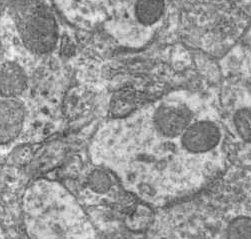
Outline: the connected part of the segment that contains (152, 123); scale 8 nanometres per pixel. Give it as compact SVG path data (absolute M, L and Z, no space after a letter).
M185 87L171 88L160 98L146 101L143 105L135 107L131 113L124 117L114 117L111 115L105 119L97 127L86 147L87 161L95 166L101 166L110 170L118 178L124 192L134 194L140 202L147 204L153 210L159 210L177 201L199 194L225 172L229 165L223 150L227 134L221 113L221 105L220 108L214 105L211 98L200 90L191 91Z

